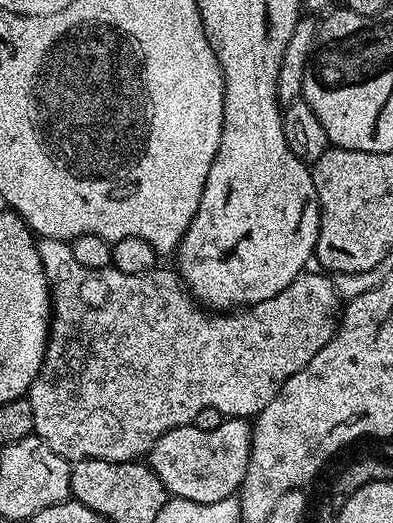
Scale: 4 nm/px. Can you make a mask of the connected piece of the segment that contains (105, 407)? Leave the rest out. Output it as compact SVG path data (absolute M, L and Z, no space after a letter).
M43 237L37 241L37 254L45 268L45 278L49 281L49 295L51 298L51 316L49 318L49 341L45 345L45 358L41 364L41 370L37 378L33 380L27 394L27 400L31 403L33 412L33 433L51 447L59 456L70 462L84 461L87 457L94 457L100 461L131 461L148 454L154 441L160 439L164 433L171 431L180 425L191 425L198 420L204 409L214 409L217 413L225 413L226 418L240 417L242 419L256 418L257 414L275 399L275 395L315 355L326 343L333 338L333 332L339 324L339 296L332 280L324 272L306 271L298 275L288 287L279 291L266 301L260 301L254 305L242 308L240 311L225 311L220 315L210 315L185 288L180 276L172 268L154 268L148 273L124 273L115 267L107 269L88 269L79 263L75 263L72 244L68 241Z

